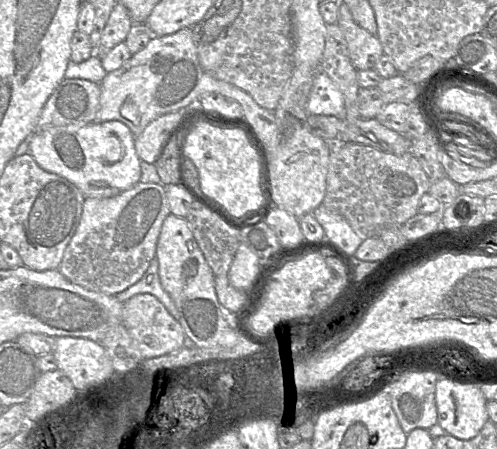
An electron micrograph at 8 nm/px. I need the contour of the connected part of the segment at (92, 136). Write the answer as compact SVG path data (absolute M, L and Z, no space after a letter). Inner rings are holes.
M111 120L53 126L35 131L28 140L30 155L43 170L72 182L85 198L108 198L140 182L141 159L136 153L134 139L125 124Z

